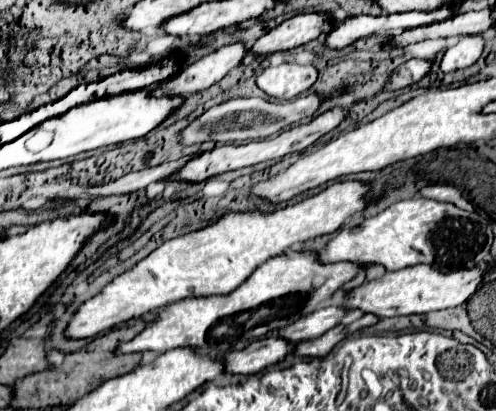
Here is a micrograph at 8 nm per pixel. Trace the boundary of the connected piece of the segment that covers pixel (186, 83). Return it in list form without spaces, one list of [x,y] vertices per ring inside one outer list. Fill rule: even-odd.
[[[241,43],[221,47],[207,57],[199,59],[197,63],[185,67],[177,75],[165,79],[163,83],[149,85],[153,95],[193,95],[199,91],[209,89],[211,85],[219,83],[233,67],[237,67],[247,53],[247,47]]]

